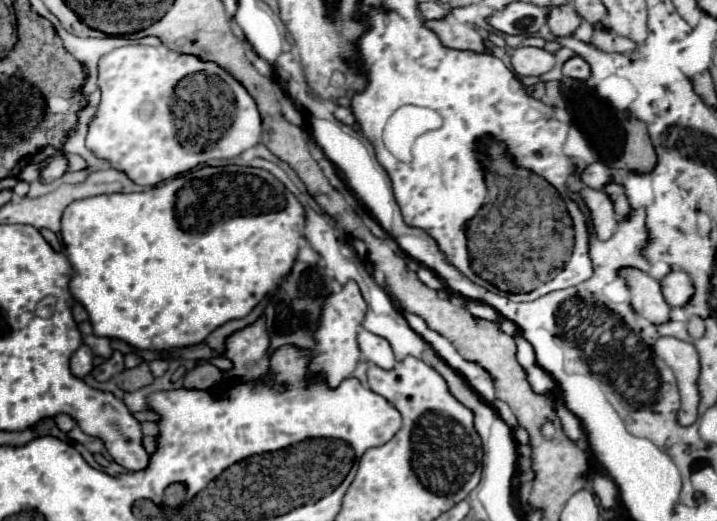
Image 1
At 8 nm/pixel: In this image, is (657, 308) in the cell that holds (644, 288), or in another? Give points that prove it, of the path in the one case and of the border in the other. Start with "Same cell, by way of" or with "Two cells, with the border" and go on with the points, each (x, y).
Same cell, by way of (655, 308)

